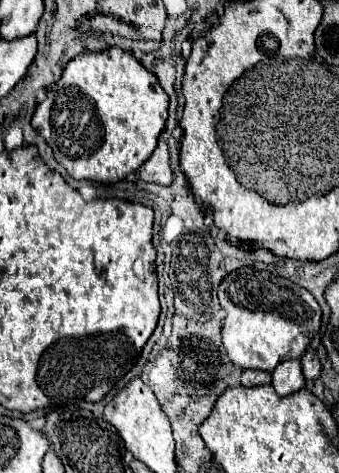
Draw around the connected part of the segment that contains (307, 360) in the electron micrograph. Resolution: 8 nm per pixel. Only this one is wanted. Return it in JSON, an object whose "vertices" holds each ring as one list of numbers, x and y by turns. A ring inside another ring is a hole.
{"vertices":[[306,350,306,354,300,358,300,362,302,362,302,368,304,368,304,376,308,380,318,380,320,378,322,364,320,364,320,360,318,360,314,350]]}

